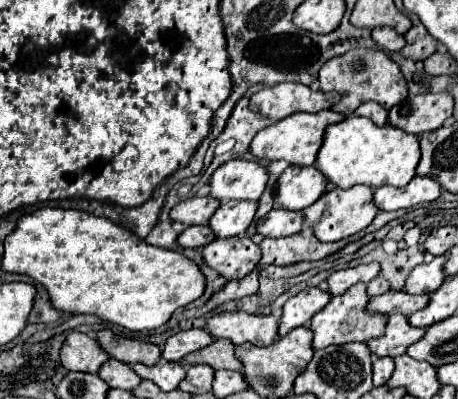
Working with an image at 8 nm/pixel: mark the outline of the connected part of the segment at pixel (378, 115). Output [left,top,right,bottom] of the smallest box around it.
[354,103,388,125]

